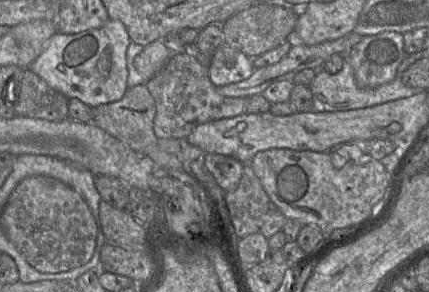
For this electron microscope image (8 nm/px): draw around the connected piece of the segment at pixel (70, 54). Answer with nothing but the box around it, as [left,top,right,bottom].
[29,19,131,108]

